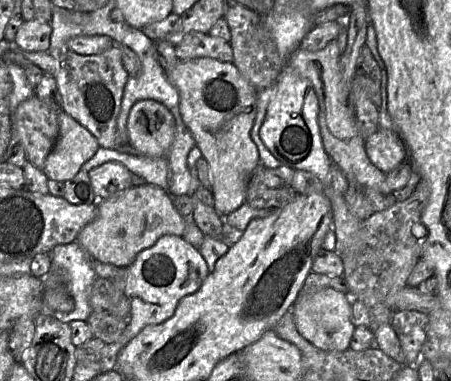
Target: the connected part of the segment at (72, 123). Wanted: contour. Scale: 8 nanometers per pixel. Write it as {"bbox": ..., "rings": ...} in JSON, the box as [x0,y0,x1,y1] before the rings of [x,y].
{"bbox":[42,111,100,182],"rings":[[[64,111],[59,113],[58,124],[59,134],[56,143],[47,156],[42,170],[49,179],[65,182],[76,176],[82,165],[95,155],[100,146],[89,130]]]}

